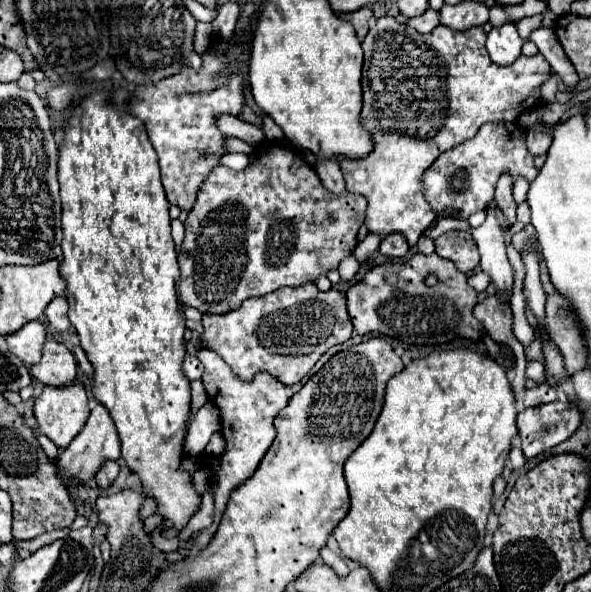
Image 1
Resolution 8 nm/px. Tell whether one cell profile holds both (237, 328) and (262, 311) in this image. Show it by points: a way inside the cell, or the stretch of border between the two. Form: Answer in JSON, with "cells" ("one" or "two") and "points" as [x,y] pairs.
{"cells":"one","points":[[233,319],[245,315]]}

